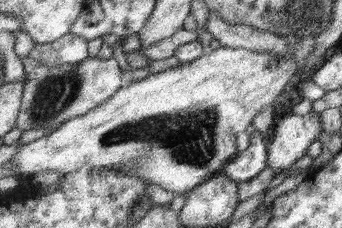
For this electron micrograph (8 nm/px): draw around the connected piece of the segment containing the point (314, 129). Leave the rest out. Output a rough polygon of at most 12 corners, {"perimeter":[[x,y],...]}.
{"perimeter":[[320,114],[276,119],[267,148],[275,174],[303,158],[322,130]]}

